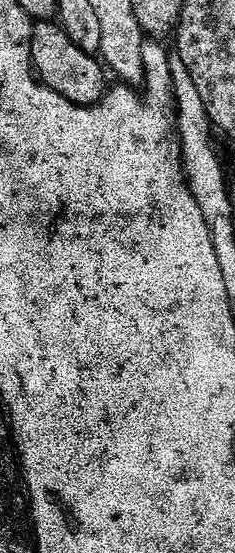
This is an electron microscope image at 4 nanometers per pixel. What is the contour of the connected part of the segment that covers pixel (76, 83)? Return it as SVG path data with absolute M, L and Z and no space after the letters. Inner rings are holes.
M53 19L35 23L30 43L30 63L41 83L73 104L96 104L108 91L107 73L99 57L89 56L84 50L80 50L80 46L76 46L76 42L68 38L62 25Z

